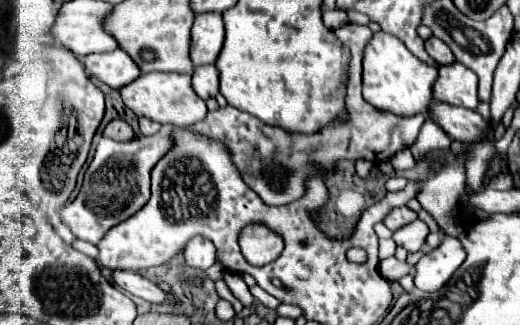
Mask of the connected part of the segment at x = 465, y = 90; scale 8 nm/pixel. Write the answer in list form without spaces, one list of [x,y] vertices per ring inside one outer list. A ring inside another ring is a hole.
[[[450,63],[438,67],[438,79],[434,81],[434,99],[458,107],[476,109],[478,105],[478,77],[462,63]]]

